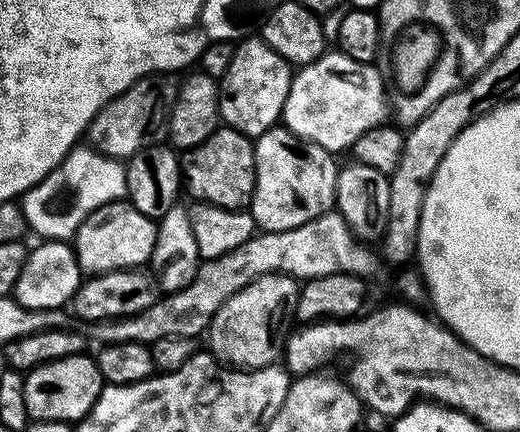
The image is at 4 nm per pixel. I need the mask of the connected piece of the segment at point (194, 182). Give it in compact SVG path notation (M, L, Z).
M217 127L198 145L184 150L179 160L184 192L189 192L194 202L224 209L245 209L252 202L255 191L253 141L239 131Z

